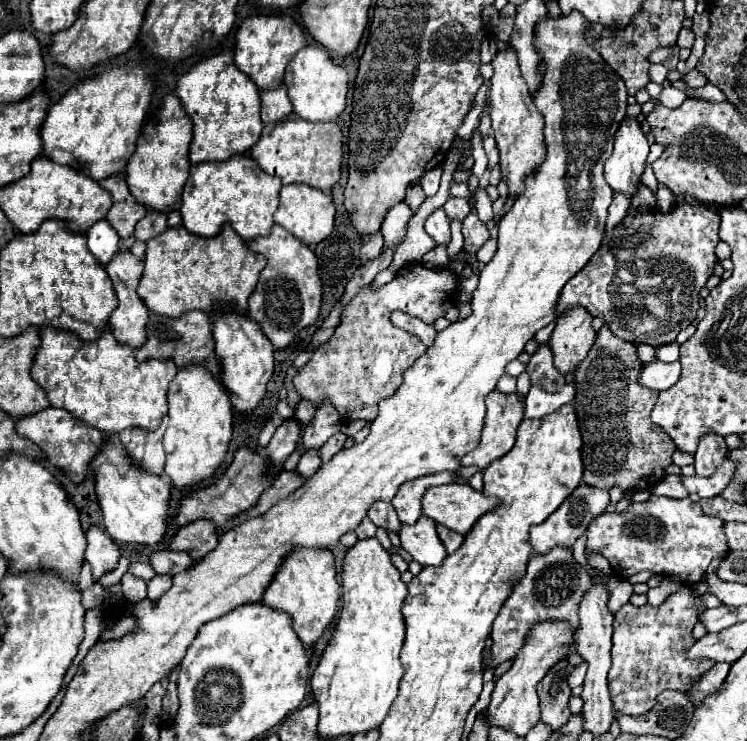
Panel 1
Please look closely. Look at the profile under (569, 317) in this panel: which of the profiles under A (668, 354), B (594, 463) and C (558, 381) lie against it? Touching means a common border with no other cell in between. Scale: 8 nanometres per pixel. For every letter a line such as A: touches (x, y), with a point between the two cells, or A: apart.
A: apart
B: touches (586, 355)
C: touches (553, 362)

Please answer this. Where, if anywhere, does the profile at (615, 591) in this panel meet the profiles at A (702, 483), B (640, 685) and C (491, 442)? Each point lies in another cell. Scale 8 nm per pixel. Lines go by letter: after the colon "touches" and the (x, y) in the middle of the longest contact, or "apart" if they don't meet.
A: apart
B: touches (621, 606)
C: apart

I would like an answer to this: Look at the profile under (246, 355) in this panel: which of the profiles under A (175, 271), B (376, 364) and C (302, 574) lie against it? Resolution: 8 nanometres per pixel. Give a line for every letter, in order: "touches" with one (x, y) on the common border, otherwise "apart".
A: touches (230, 312)
B: apart
C: apart

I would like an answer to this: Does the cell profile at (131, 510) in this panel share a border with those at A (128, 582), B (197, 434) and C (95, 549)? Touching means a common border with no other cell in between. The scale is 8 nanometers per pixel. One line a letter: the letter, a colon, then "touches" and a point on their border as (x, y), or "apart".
A: apart
B: touches (168, 479)
C: touches (110, 536)

